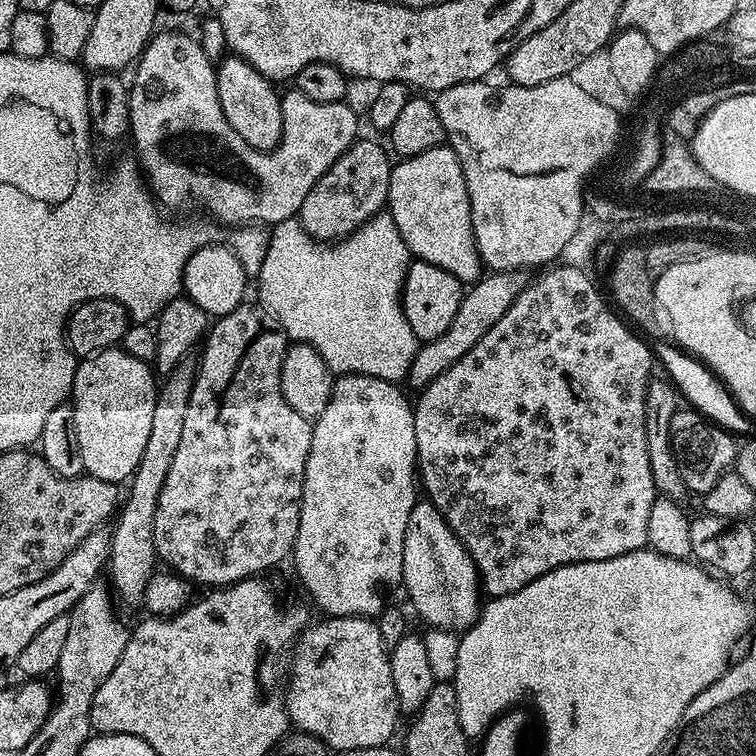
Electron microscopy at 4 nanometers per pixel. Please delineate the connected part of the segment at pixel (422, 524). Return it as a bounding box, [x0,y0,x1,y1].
[402,502,482,634]

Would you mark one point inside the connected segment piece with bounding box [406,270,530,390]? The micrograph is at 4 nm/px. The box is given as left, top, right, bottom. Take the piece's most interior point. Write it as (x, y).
(491, 295)

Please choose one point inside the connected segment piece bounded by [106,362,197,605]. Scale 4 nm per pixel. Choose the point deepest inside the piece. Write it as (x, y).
(132, 559)

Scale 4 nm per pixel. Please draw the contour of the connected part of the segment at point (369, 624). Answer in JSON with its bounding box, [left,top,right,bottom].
[286,616,402,754]

